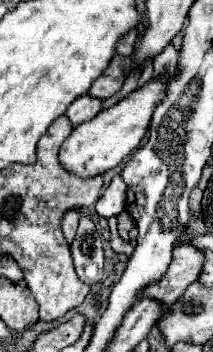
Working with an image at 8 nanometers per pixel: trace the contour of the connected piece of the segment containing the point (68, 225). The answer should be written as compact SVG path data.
M72 208L64 214L62 230L64 230L64 236L66 236L68 242L72 242L74 232L76 232L76 224L78 224L80 218L90 218L90 210L88 208Z

